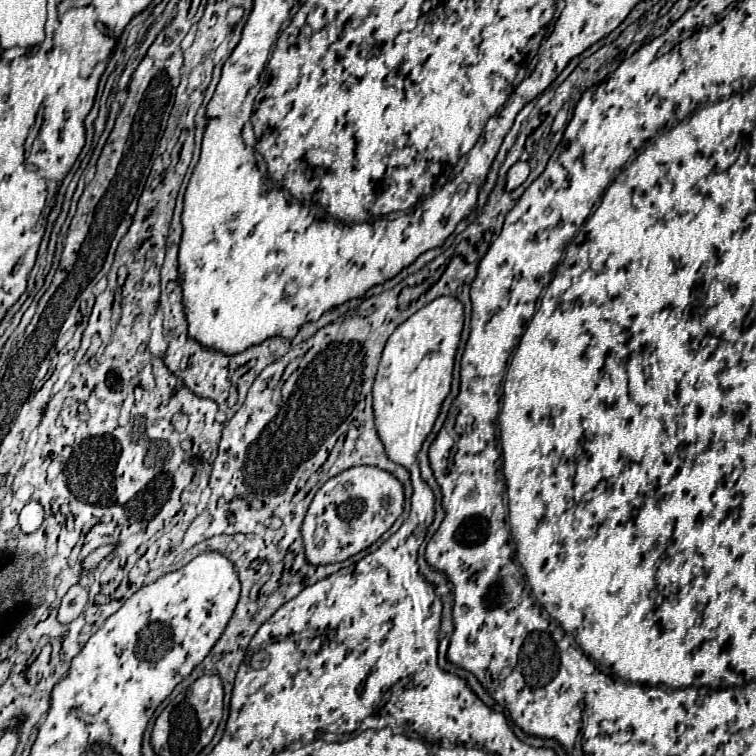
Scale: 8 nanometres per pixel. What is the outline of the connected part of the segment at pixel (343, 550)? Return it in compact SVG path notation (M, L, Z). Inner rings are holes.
M354 466L330 478L316 494L302 522L306 560L310 564L342 562L376 542L402 514L404 488L400 480L374 466Z

